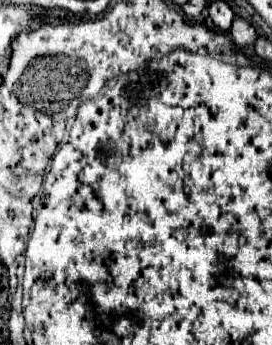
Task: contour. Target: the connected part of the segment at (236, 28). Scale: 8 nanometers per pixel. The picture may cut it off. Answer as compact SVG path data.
M234 18L232 26L230 26L230 34L238 46L248 46L248 44L256 42L256 30L244 18Z

